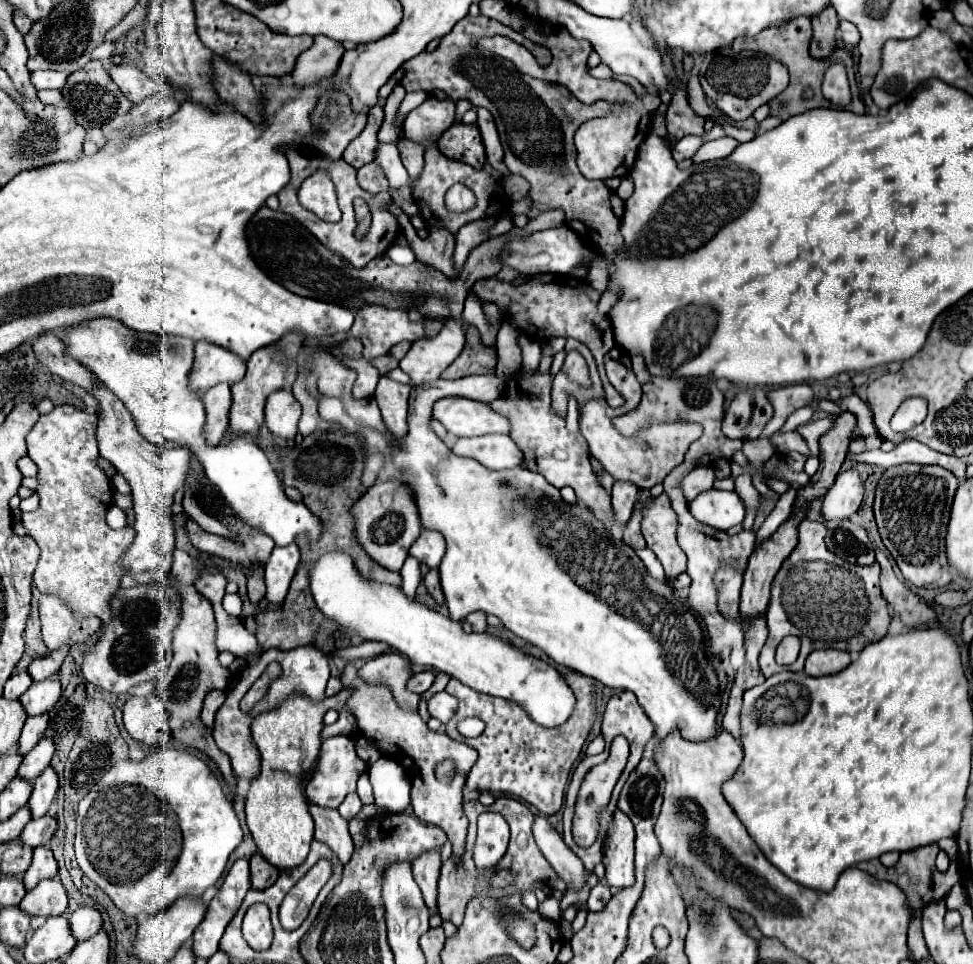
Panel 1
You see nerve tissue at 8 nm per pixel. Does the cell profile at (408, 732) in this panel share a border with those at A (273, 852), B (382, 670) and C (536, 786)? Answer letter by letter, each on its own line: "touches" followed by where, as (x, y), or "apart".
A: touches (350, 694)
B: touches (384, 686)
C: touches (466, 744)

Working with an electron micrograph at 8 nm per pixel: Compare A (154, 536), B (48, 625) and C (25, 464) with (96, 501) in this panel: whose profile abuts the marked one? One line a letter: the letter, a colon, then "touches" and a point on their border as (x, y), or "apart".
A: touches (125, 550)
B: touches (70, 608)
C: touches (34, 464)

